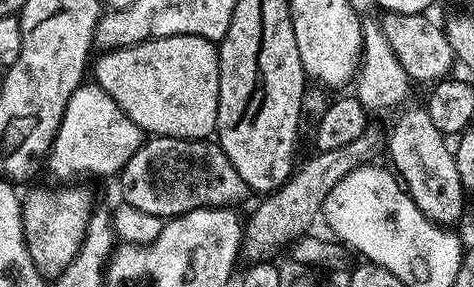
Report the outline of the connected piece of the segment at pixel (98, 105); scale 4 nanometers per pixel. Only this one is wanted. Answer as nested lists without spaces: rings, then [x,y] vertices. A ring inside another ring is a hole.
[[[79,88],[68,100],[59,131],[45,161],[48,174],[54,180],[63,183],[76,180],[77,177],[69,173],[69,169],[81,169],[84,176],[116,174],[124,169],[128,162],[125,157],[125,125],[113,125],[113,113],[109,113],[110,100],[111,95],[101,89],[98,93],[88,94],[81,93]],[[52,165],[57,165],[57,169],[49,169]]]

